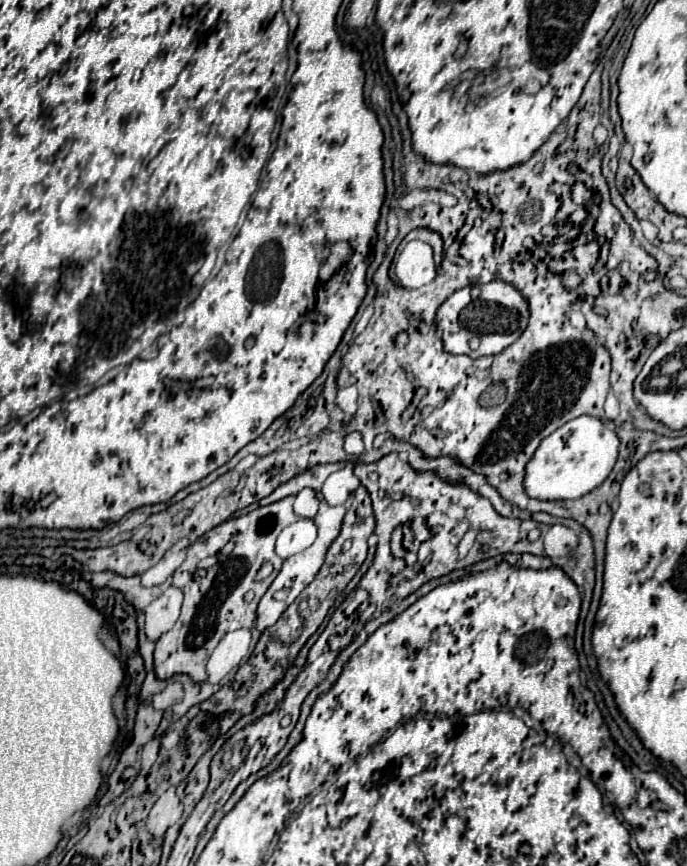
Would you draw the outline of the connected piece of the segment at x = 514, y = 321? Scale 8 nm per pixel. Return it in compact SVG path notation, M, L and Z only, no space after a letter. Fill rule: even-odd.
M491 281L491 283L467 285L455 291L451 297L447 297L445 303L437 309L435 325L441 331L443 349L447 353L465 353L469 357L483 357L501 353L501 349L509 347L523 333L527 319L529 319L529 307L527 301L521 297L521 293L505 281ZM471 337L479 339L477 349L469 347Z

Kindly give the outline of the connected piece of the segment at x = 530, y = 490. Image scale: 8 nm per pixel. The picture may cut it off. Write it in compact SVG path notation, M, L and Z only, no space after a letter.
M591 415L571 419L541 439L531 461L525 465L525 493L539 501L579 499L605 481L617 461L617 453L619 439L615 431L603 425L601 419Z

